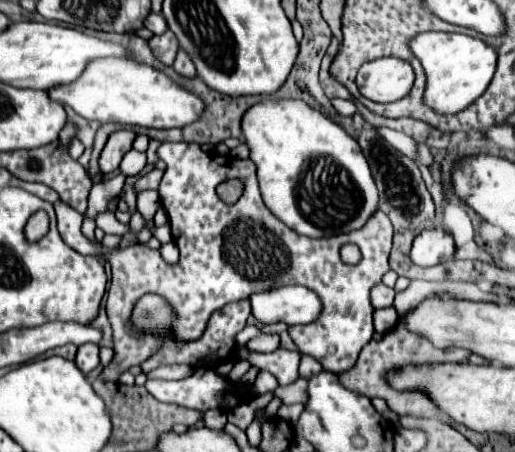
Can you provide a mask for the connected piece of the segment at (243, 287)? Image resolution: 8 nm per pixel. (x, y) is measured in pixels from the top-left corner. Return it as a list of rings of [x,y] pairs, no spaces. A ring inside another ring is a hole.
[[[163,142],[157,150],[159,158],[167,164],[159,186],[159,198],[169,214],[173,240],[181,250],[181,258],[173,266],[147,268],[147,254],[137,252],[137,244],[127,248],[105,248],[97,240],[89,240],[81,232],[83,216],[63,202],[55,202],[57,230],[67,246],[87,256],[101,256],[101,260],[111,264],[113,280],[107,292],[107,316],[113,326],[113,360],[103,368],[103,382],[117,382],[119,376],[135,364],[141,364],[159,350],[161,342],[155,336],[143,336],[131,330],[129,314],[135,302],[147,294],[155,292],[169,300],[177,320],[173,324],[173,334],[177,340],[195,340],[203,334],[209,316],[229,302],[249,298],[253,292],[263,292],[279,286],[301,284],[315,294],[323,304],[323,310],[316,321],[306,325],[289,326],[291,340],[301,354],[313,356],[329,372],[349,370],[359,350],[373,336],[373,306],[369,300],[369,290],[381,282],[381,276],[389,270],[387,258],[391,252],[393,226],[391,220],[381,212],[367,220],[367,224],[355,232],[329,236],[329,238],[309,238],[293,232],[283,222],[279,222],[263,204],[255,164],[251,160],[215,156],[203,152],[199,144],[187,142]],[[239,178],[243,182],[243,194],[237,204],[227,206],[219,202],[215,186]],[[343,244],[357,244],[361,248],[363,260],[357,266],[343,264],[339,250]]]

